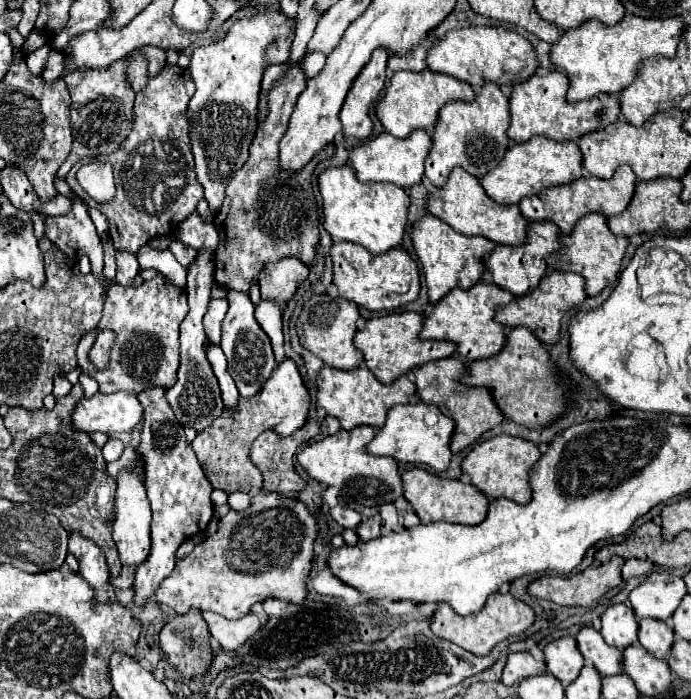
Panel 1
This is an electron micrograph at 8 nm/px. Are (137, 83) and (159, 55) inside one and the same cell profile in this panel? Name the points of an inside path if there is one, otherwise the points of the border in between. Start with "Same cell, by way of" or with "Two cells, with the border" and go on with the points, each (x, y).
Two cells, with the border (141, 49), (143, 57), (146, 59), (147, 62), (147, 75), (149, 77)

